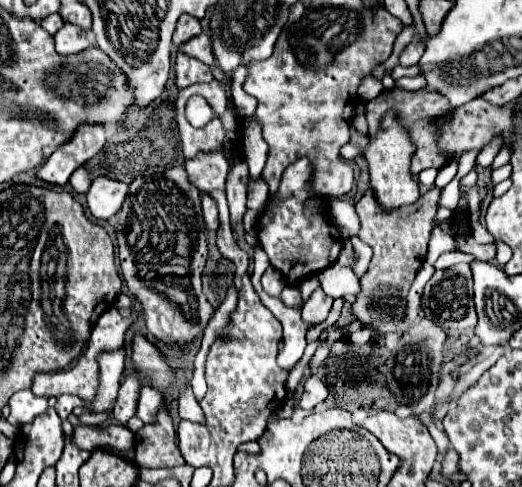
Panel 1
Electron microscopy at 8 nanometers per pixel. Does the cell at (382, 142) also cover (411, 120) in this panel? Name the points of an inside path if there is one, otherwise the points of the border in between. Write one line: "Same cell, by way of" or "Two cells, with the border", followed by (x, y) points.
Two cells, with the border (370, 139), (374, 138), (378, 133), (386, 112), (395, 111), (398, 122), (408, 131), (410, 140), (416, 147), (410, 162), (411, 173), (416, 177)

